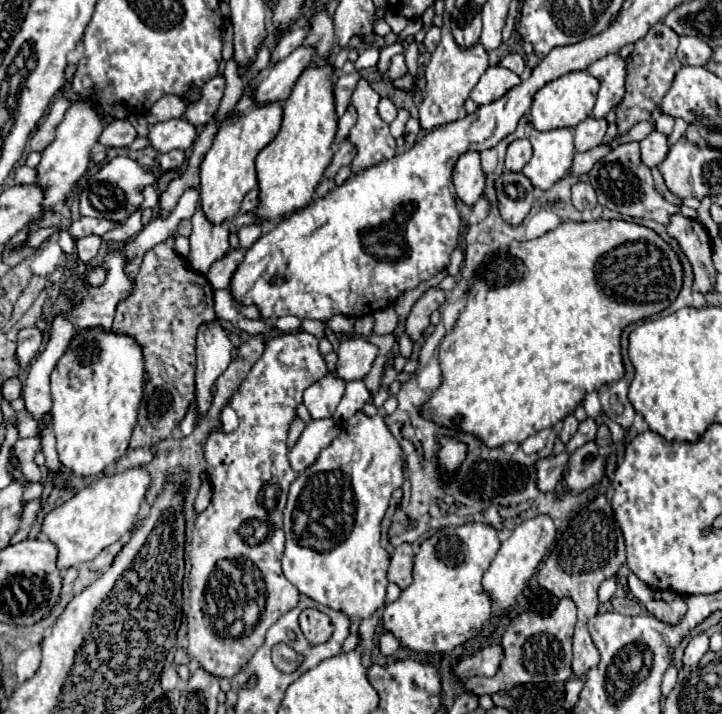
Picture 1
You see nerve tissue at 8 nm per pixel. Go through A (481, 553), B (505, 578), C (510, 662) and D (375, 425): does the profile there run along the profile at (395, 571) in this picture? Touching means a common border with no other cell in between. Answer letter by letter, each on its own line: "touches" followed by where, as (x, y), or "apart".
A: touches (412, 571)
B: apart
C: apart
D: touches (388, 567)

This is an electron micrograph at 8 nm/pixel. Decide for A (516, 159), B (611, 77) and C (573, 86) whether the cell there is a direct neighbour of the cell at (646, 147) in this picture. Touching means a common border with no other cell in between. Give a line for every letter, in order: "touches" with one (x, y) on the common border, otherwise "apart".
A: apart
B: apart
C: apart

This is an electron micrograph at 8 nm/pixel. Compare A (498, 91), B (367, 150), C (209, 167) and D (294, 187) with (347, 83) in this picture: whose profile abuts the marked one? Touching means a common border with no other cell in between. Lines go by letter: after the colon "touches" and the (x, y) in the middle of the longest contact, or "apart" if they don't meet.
A: apart
B: touches (355, 90)
C: apart
D: touches (335, 98)

